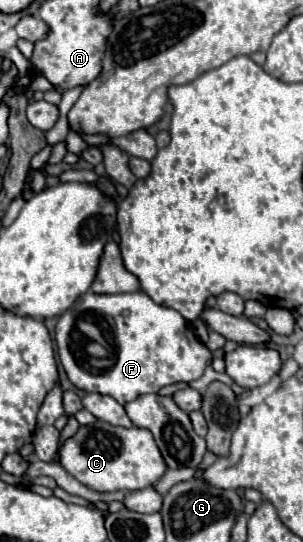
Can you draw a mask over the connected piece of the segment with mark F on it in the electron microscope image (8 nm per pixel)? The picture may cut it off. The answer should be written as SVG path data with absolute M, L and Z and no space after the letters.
M87 290L83 296L75 300L71 310L61 314L55 326L55 340L57 340L59 360L67 372L67 378L79 390L113 396L119 404L127 404L141 394L159 392L167 384L193 382L203 374L209 360L223 358L225 355L222 348L217 352L209 352L207 346L195 338L191 324L177 310L155 304L141 290L129 294L111 294L111 296Z

